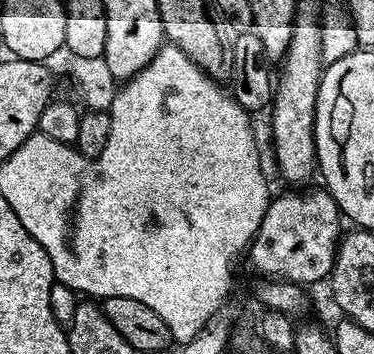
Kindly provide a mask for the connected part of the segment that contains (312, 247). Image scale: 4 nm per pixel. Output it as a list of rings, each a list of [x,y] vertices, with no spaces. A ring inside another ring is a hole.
[[[303,188],[300,194],[279,194],[270,199],[267,204],[267,211],[265,212],[265,216],[261,220],[261,224],[257,228],[257,232],[255,233],[254,238],[251,239],[249,243],[249,254],[251,250],[251,266],[256,270],[257,273],[263,274],[259,276],[266,276],[271,280],[282,280],[285,282],[298,282],[300,284],[304,284],[310,286],[309,284],[315,284],[321,280],[326,281],[332,272],[332,266],[335,263],[335,251],[338,249],[339,240],[343,234],[343,228],[341,228],[341,224],[343,225],[343,220],[341,217],[341,212],[333,200],[330,193],[325,188],[318,188],[319,190],[309,190],[307,188]]]

